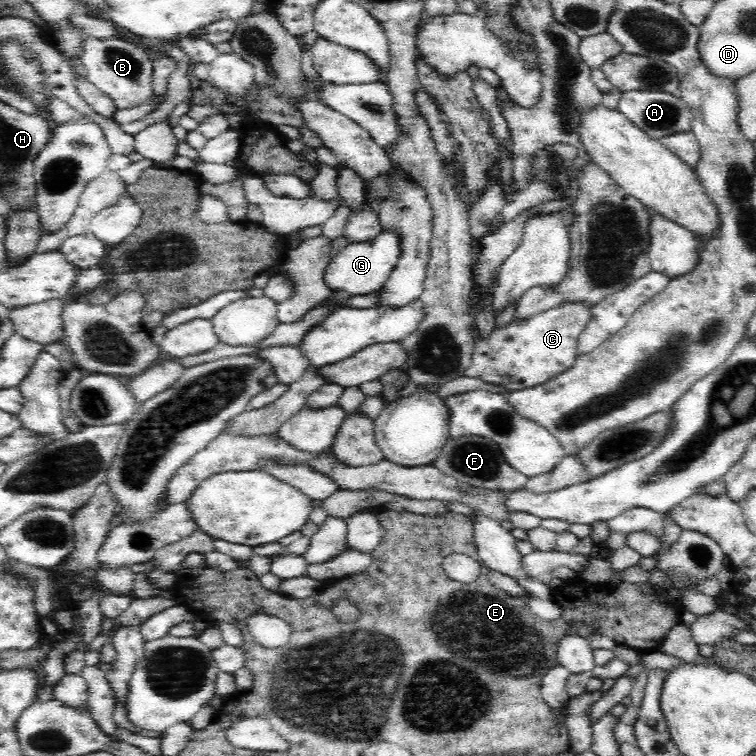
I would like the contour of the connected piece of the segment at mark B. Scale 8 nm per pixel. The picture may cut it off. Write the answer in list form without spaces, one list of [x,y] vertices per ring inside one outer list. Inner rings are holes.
[[[83,37],[80,60],[88,70],[87,80],[116,101],[119,109],[143,103],[152,94],[154,68],[146,55],[114,38]]]

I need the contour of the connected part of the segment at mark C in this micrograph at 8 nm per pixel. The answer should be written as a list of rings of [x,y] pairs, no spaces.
[[[564,302],[558,308],[542,312],[526,322],[512,322],[505,328],[495,328],[492,338],[486,342],[479,340],[476,332],[478,344],[476,344],[476,352],[472,358],[472,366],[466,370],[466,375],[480,379],[486,384],[499,386],[501,390],[506,390],[508,393],[547,383],[574,364],[578,356],[577,338],[586,328],[590,315],[589,309],[584,305]]]

